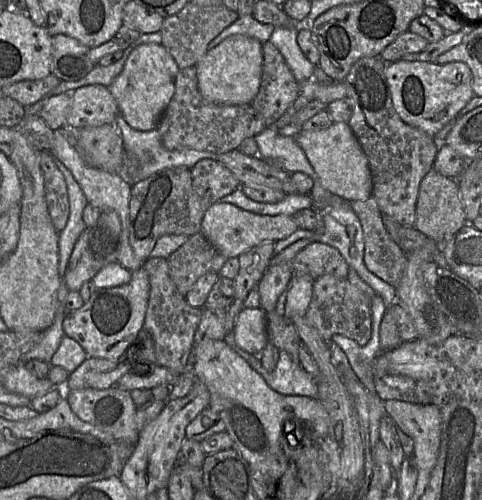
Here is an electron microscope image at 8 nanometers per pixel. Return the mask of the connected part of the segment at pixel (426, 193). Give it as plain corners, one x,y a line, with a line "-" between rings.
432,168
420,183
416,203
415,227
442,246
466,223
463,202
457,181
441,175

